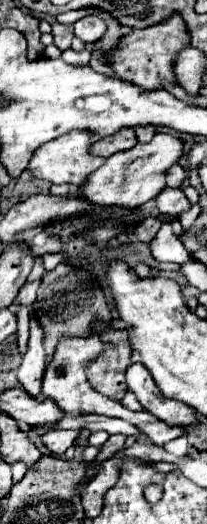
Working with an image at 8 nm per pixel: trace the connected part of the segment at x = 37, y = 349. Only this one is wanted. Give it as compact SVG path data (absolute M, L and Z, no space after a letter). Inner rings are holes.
M32 315L30 321L30 341L28 351L22 359L22 365L16 373L18 387L22 387L30 397L40 397L44 377L44 345L42 345L42 327L36 323L36 317Z

